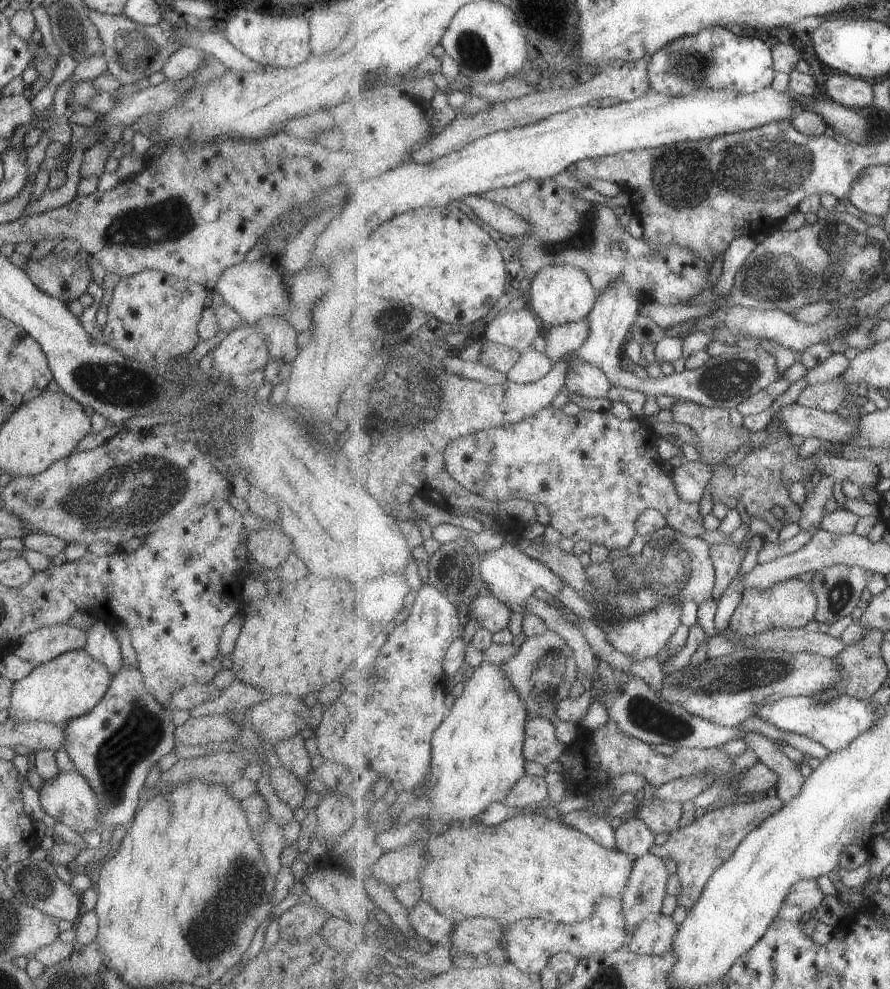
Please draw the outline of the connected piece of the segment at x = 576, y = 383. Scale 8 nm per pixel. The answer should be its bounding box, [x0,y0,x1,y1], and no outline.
[567,360,615,398]

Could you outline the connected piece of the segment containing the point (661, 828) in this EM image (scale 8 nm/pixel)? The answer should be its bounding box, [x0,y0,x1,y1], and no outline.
[635,802,684,835]

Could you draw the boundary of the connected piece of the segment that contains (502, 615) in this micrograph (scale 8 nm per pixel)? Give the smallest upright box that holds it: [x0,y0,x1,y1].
[470,595,513,635]

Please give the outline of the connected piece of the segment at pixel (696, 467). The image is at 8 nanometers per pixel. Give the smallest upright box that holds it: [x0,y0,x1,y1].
[672,459,714,504]

